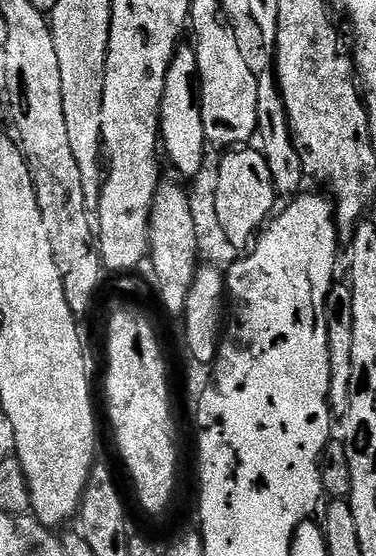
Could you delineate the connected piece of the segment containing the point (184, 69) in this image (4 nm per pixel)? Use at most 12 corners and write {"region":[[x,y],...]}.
{"region":[[179,46],[164,78],[160,140],[186,176],[208,151],[197,58]]}

